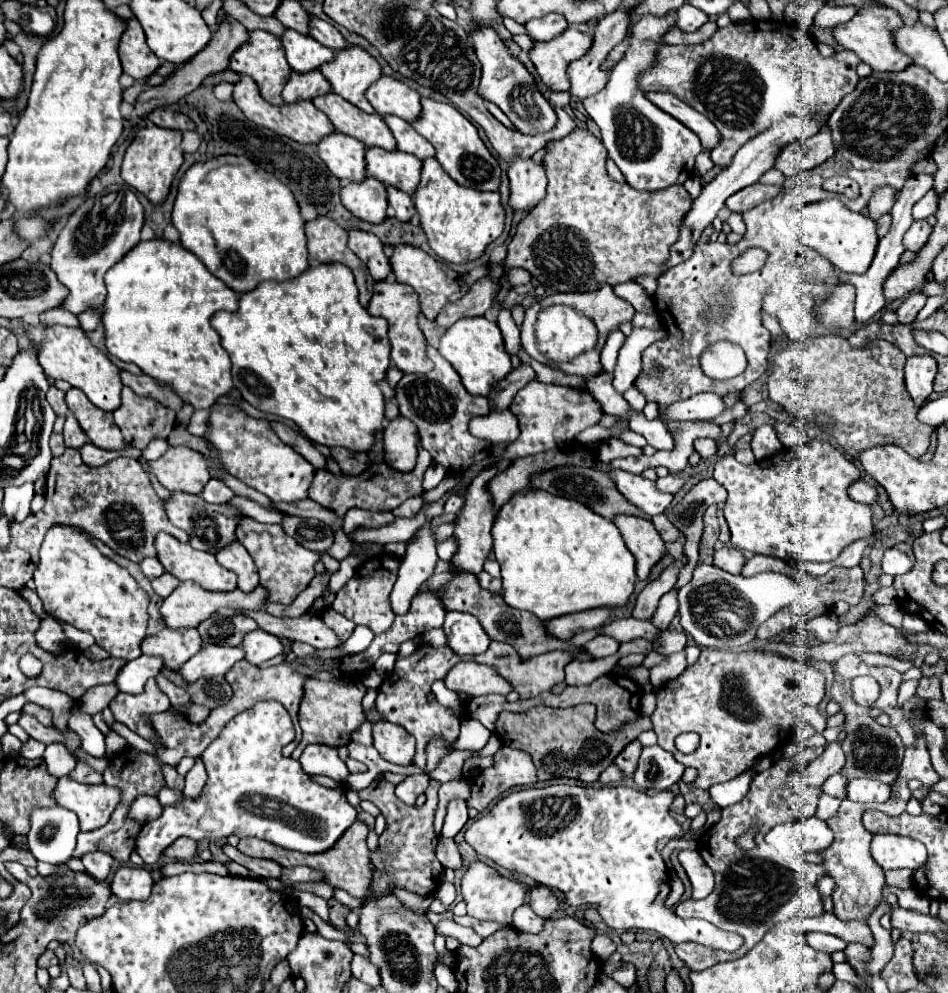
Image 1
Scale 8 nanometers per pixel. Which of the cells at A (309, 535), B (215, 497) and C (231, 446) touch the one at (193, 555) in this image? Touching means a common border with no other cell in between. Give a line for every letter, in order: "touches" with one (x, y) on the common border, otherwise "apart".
A: apart
B: apart
C: apart

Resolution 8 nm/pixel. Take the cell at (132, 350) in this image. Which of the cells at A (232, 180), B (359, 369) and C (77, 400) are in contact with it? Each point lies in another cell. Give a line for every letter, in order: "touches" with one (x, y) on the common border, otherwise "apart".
A: touches (207, 268)
B: touches (220, 337)
C: apart

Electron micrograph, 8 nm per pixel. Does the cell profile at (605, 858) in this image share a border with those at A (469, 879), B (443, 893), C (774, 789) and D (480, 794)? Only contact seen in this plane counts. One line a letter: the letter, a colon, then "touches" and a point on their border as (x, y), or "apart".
A: touches (489, 862)
B: apart
C: touches (717, 927)
D: touches (493, 802)

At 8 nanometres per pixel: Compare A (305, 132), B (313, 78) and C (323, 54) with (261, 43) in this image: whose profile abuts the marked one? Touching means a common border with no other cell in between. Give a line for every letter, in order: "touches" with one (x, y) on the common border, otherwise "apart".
A: touches (259, 91)
B: touches (283, 86)
C: touches (284, 53)

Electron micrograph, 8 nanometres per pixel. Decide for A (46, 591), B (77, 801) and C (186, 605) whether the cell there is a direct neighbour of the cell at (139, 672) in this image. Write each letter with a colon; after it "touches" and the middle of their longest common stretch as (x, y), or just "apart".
A: touches (135, 658)
B: apart
C: apart

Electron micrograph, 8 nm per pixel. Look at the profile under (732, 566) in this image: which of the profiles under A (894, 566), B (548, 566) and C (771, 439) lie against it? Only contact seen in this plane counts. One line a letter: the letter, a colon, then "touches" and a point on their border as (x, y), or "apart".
A: apart
B: apart
C: apart

